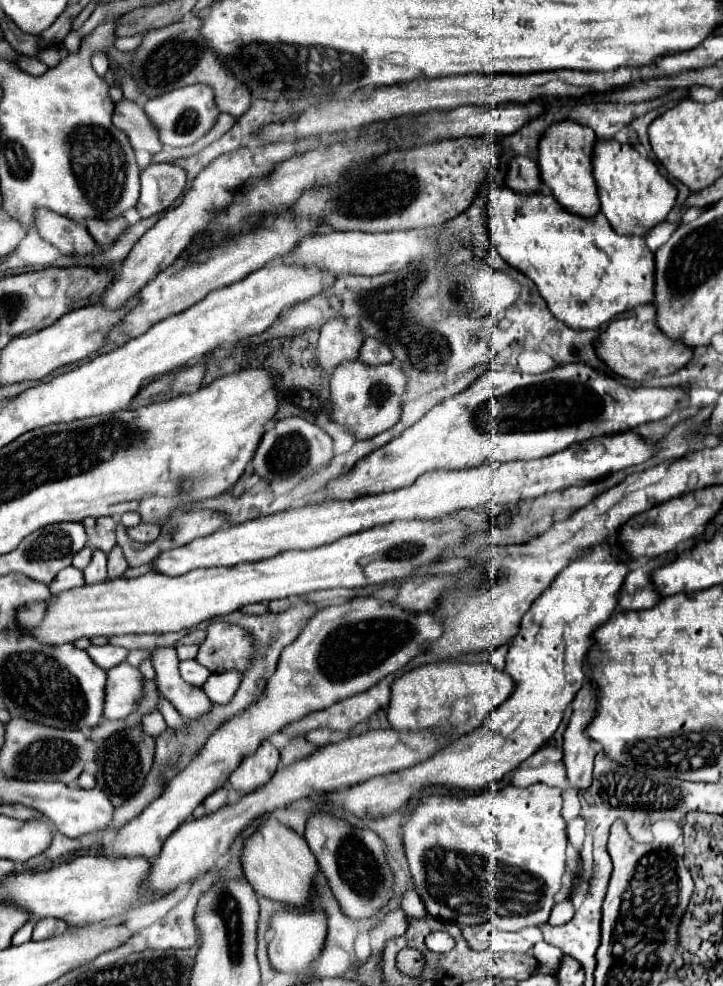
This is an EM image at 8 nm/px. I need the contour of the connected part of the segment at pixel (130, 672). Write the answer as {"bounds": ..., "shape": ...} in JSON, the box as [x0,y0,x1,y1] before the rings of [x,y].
{"bounds":[106,663,144,719],"shape":[[[120,663],[108,671],[106,683],[106,719],[126,719],[134,713],[144,697],[144,677],[130,663]]]}

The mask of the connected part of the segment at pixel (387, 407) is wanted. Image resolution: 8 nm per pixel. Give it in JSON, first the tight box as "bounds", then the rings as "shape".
{"bounds":[330,359,408,439],"shape":[[[360,359],[340,363],[330,379],[332,395],[332,419],[344,425],[358,439],[374,437],[400,421],[402,395],[408,387],[408,375],[400,363],[366,365]]]}

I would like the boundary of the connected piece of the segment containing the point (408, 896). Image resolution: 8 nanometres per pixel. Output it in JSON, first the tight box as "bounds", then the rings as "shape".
{"bounds":[400,889,426,917],"shape":[[[406,889],[402,893],[400,907],[404,909],[404,913],[408,917],[422,917],[422,915],[426,915],[426,909],[424,909],[424,905],[422,905],[422,901],[420,901],[420,897],[418,897],[418,893],[414,889]]]}

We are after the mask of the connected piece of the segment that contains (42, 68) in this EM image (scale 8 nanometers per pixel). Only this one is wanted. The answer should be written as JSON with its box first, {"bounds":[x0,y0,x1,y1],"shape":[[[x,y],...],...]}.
{"bounds":[16,57,48,77],"shape":[[[18,57],[16,63],[18,63],[26,73],[30,73],[30,75],[34,75],[34,77],[44,75],[44,73],[48,71],[48,67],[46,67],[44,63],[40,63],[38,59],[32,59],[32,57]]]}

